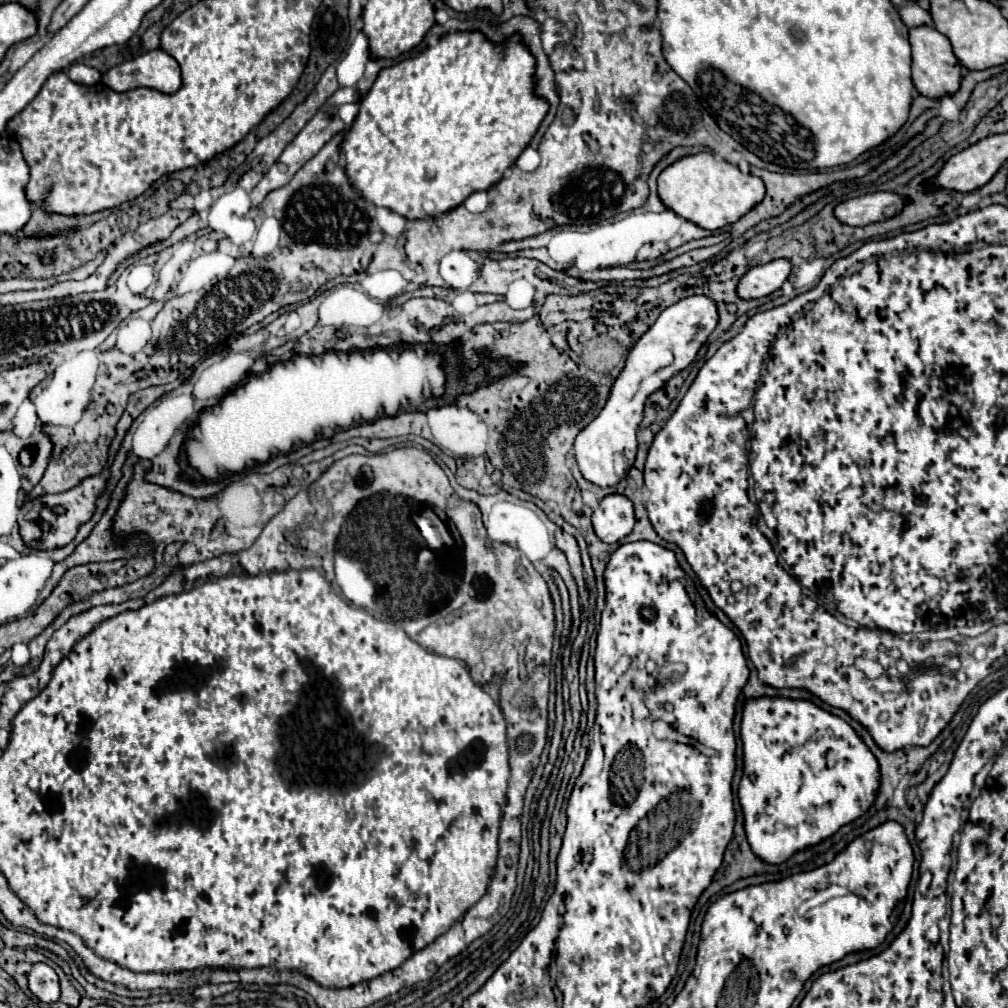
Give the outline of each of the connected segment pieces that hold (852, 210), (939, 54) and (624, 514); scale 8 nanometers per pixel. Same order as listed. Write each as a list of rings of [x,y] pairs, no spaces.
[[[875,192],[837,204],[833,214],[847,226],[867,226],[871,222],[887,220],[893,212],[901,212],[903,204],[903,198],[893,192]]]
[[[915,26],[909,30],[909,44],[913,50],[911,56],[911,78],[915,88],[927,98],[941,98],[945,94],[953,94],[959,90],[961,66],[951,50],[949,40],[935,30],[933,26]]]
[[[609,494],[605,496],[597,510],[593,512],[593,528],[595,534],[611,544],[621,538],[625,538],[635,526],[635,514],[633,504],[623,494]]]

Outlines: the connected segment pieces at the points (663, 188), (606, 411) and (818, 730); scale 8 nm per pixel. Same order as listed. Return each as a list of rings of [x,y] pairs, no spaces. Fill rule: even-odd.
[[[699,152],[669,164],[657,178],[657,192],[661,202],[677,216],[715,232],[725,224],[737,222],[757,202],[761,202],[765,196],[765,184],[753,174],[743,174],[735,164],[717,160],[711,152]]]
[[[689,296],[679,300],[677,304],[667,306],[655,320],[655,324],[633,344],[623,370],[611,386],[605,406],[575,438],[573,454],[585,480],[605,488],[615,486],[629,472],[637,452],[635,434],[643,420],[647,396],[655,394],[677,372],[681,372],[695,360],[699,348],[715,330],[717,320],[719,316],[713,300],[709,300],[707,296]]]
[[[757,698],[749,700],[741,720],[745,768],[739,784],[739,802],[745,816],[745,832],[751,850],[765,862],[781,864],[793,852],[813,846],[843,824],[859,818],[873,802],[879,788],[879,764],[855,730],[809,700]]]

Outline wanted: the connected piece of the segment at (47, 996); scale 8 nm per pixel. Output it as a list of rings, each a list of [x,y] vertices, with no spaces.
[[[35,964],[33,970],[27,974],[29,978],[29,990],[41,1000],[41,1002],[57,1002],[61,996],[61,986],[59,986],[59,976],[55,970],[47,964]]]

